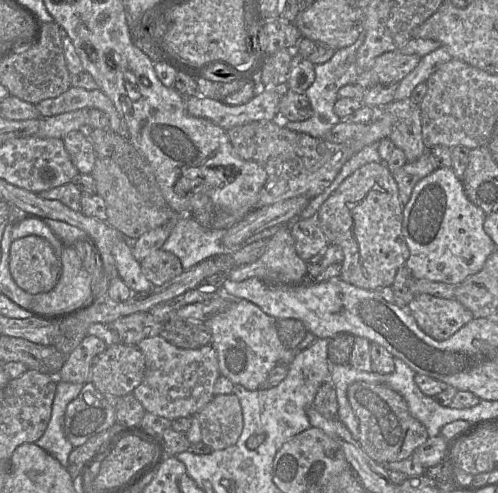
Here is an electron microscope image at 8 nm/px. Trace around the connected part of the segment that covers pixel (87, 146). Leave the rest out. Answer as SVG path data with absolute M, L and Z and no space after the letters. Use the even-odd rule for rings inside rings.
M78 130L68 133L63 138L64 147L80 174L91 174L97 156L87 138L87 130Z

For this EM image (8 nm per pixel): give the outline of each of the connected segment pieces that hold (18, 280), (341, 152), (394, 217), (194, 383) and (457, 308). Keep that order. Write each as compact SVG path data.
M30 235L12 242L9 270L15 283L24 291L44 293L57 284L61 261L46 239Z
M376 110L376 116L368 123L367 132L342 143L325 142L309 134L290 130L279 120L261 120L236 126L229 129L227 135L239 158L257 162L266 171L267 178L256 203L255 209L258 209L297 196L315 198L330 186L343 165L356 153L389 138L394 125L393 115L377 114Z
M384 162L367 163L354 171L321 205L316 217L328 243L338 245L344 253L343 281L367 290L393 284L410 251L402 233L398 185Z
M158 335L144 338L136 346L145 357L145 372L132 394L146 412L168 420L192 417L214 397L214 384L221 374L217 354L211 344L196 349L183 349Z
M430 294L416 295L407 310L415 318L418 326L438 341L448 339L474 318L472 312L456 299Z

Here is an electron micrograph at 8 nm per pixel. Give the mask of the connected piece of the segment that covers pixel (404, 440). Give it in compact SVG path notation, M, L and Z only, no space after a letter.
M356 381L348 386L347 398L359 422L358 442L380 464L411 457L429 438L425 426L411 415L405 399L385 384Z

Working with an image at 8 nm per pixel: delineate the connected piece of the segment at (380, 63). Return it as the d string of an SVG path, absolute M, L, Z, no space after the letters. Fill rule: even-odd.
M395 50L376 57L370 69L377 74L379 83L398 84L420 60L421 57L418 55L406 55Z

